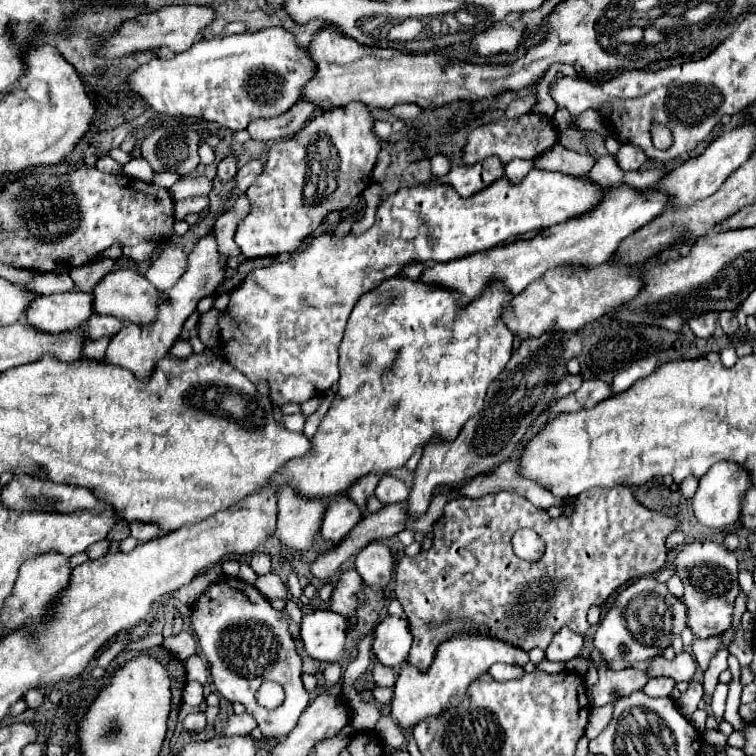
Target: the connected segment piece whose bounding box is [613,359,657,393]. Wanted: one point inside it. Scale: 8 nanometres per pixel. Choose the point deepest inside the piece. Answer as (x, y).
(624, 380)

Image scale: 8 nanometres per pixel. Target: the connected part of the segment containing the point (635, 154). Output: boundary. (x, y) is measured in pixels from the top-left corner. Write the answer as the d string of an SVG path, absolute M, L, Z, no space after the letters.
M621 145L621 149L617 151L615 155L617 159L617 165L623 169L623 171L637 171L643 163L645 163L645 153L635 147L635 145Z

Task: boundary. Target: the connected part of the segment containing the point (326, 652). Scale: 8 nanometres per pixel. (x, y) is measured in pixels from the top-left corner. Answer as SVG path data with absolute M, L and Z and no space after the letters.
M311 611L301 621L301 641L309 657L323 663L337 663L345 655L347 621L331 611Z

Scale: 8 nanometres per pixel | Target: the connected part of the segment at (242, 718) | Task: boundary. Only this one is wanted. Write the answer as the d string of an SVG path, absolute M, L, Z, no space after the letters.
M241 713L241 715L231 715L225 727L225 735L249 735L257 727L255 717L251 713Z

